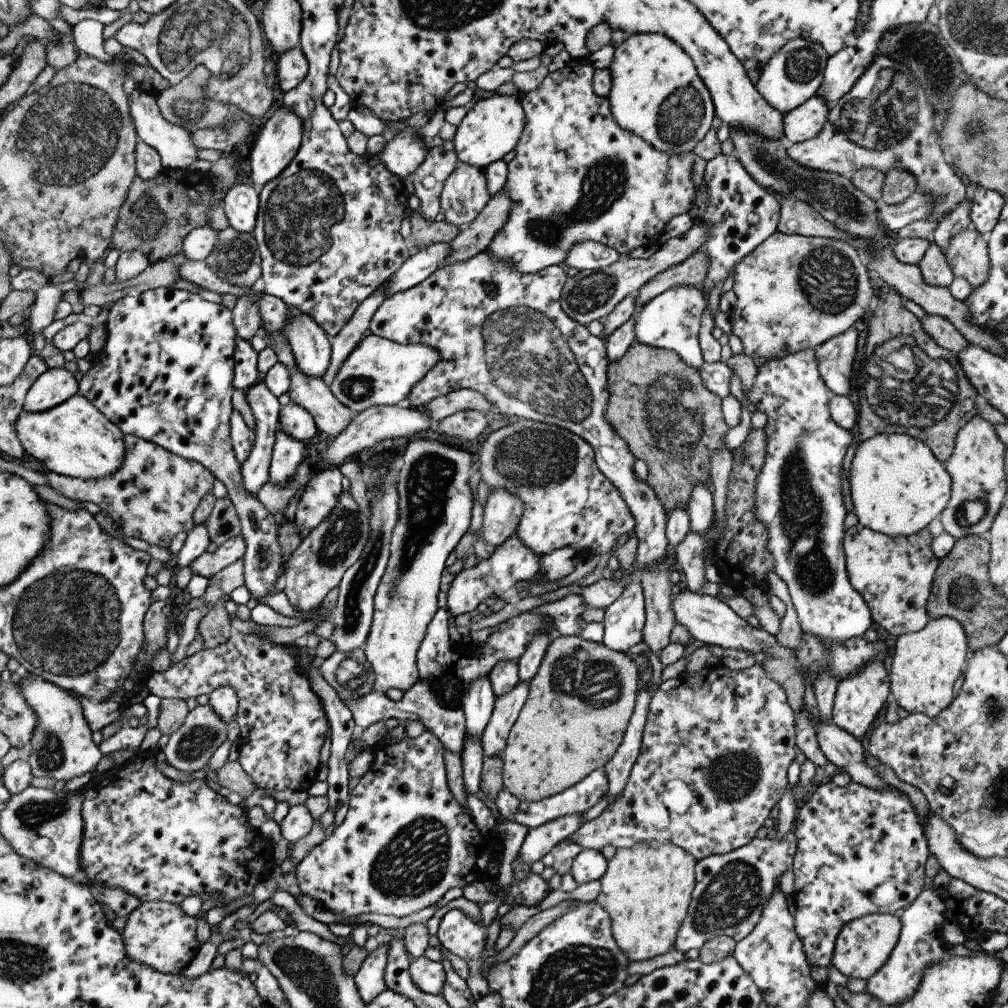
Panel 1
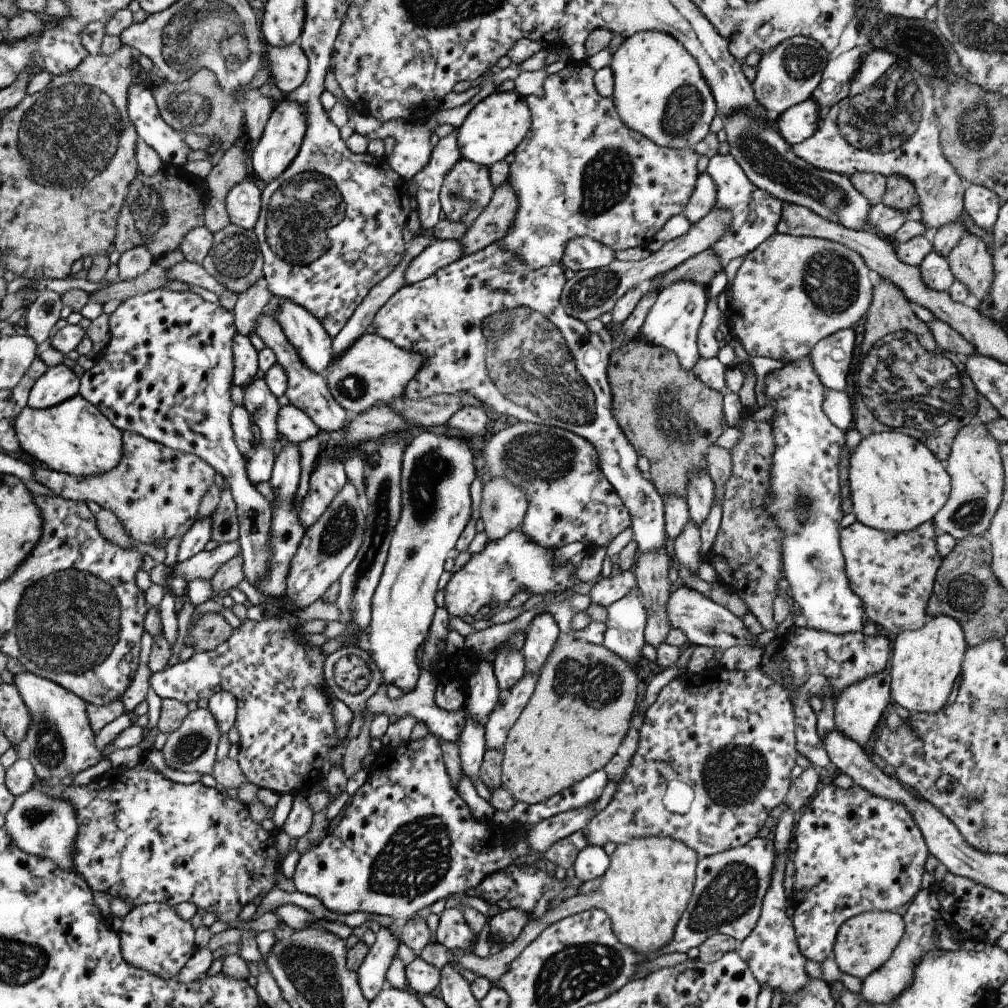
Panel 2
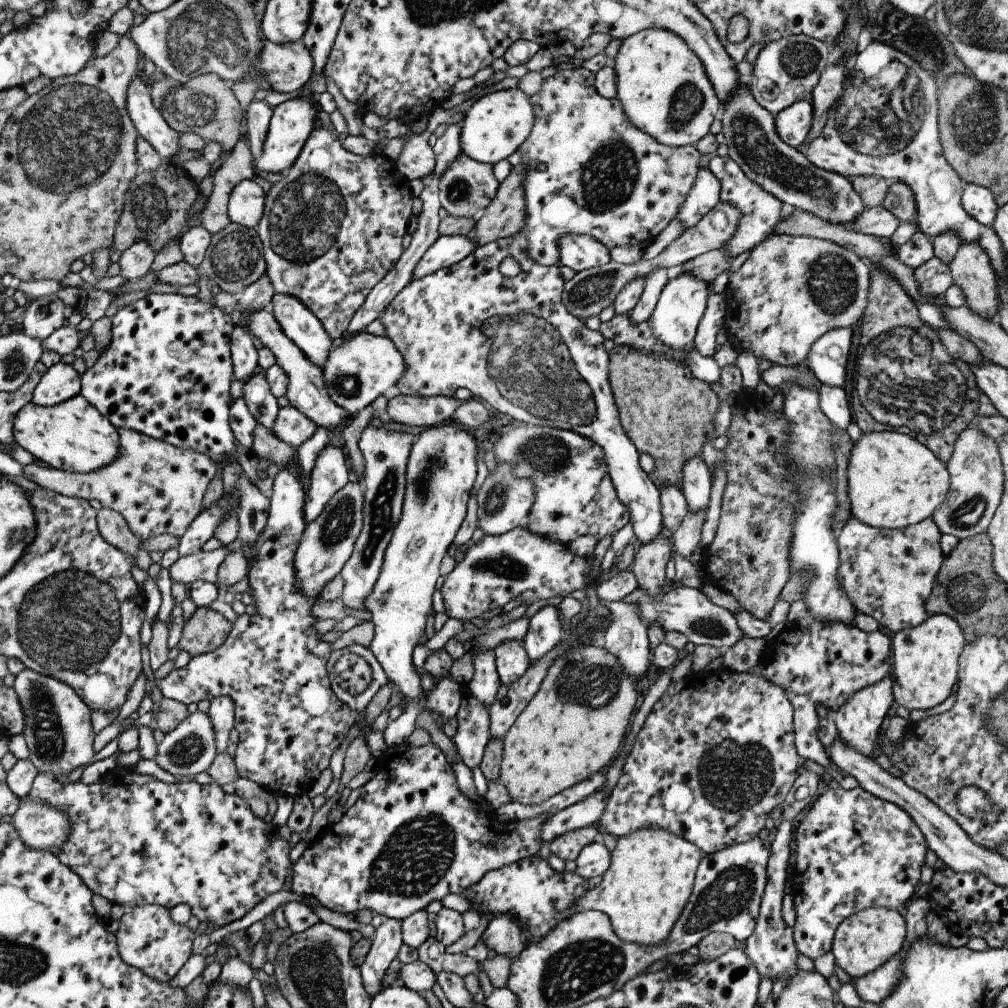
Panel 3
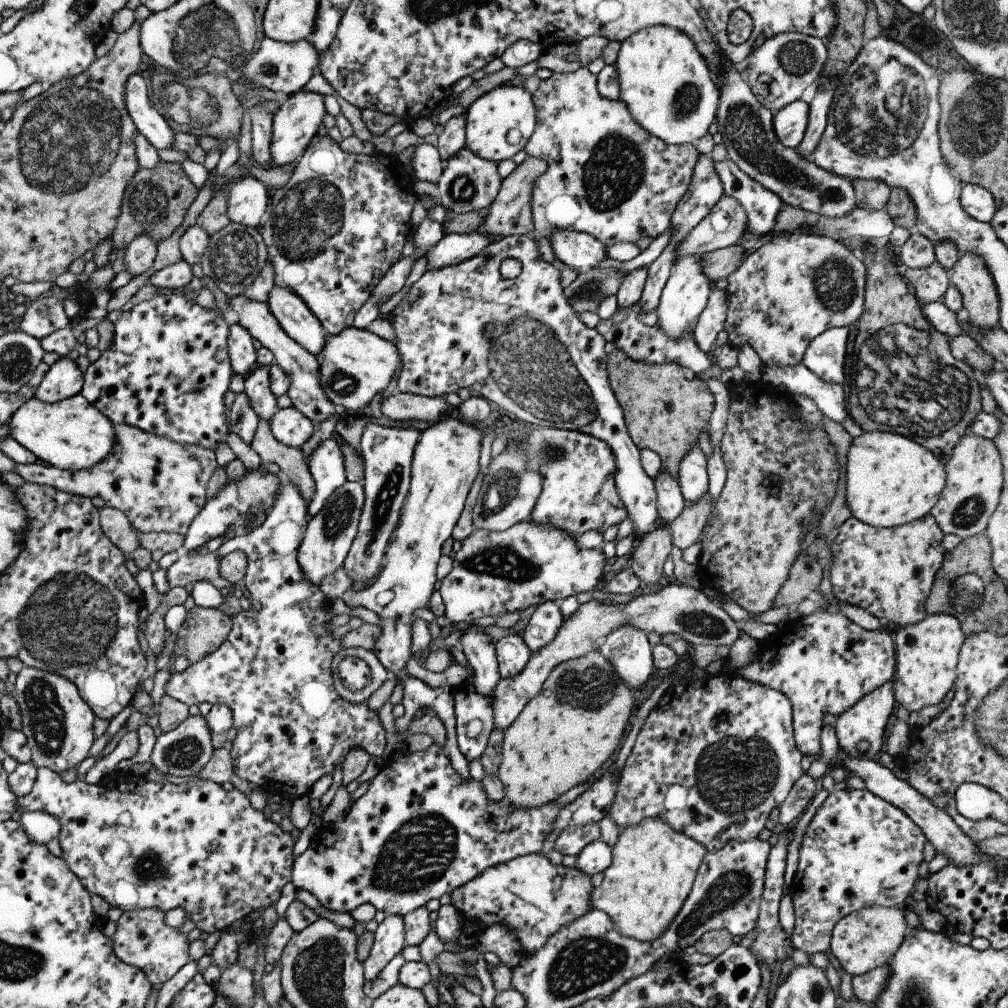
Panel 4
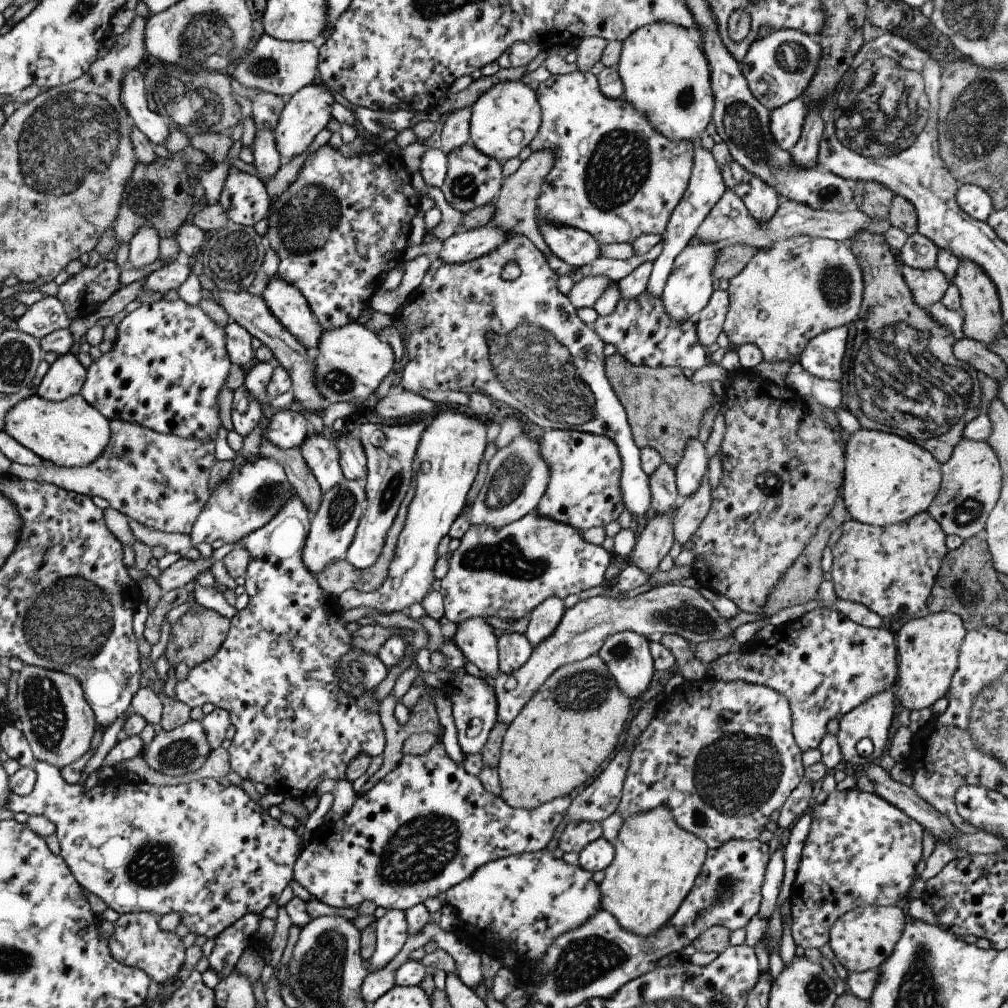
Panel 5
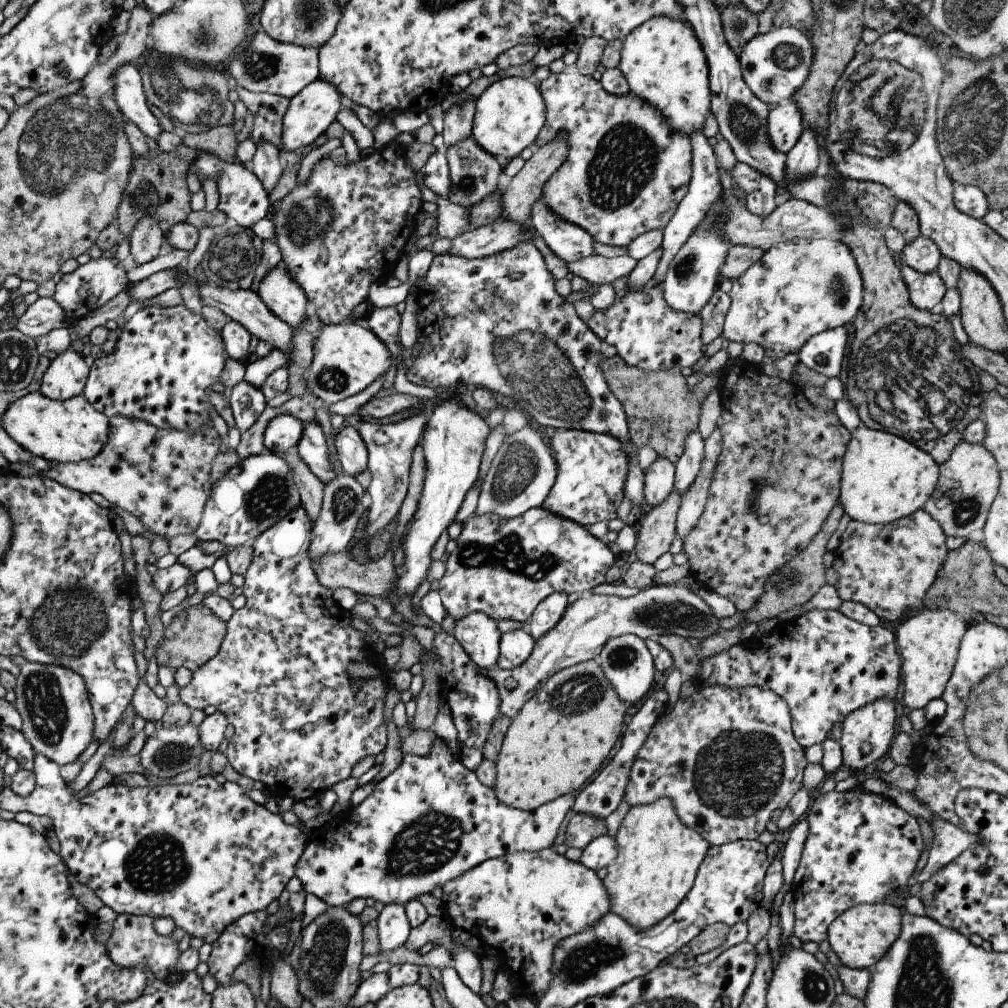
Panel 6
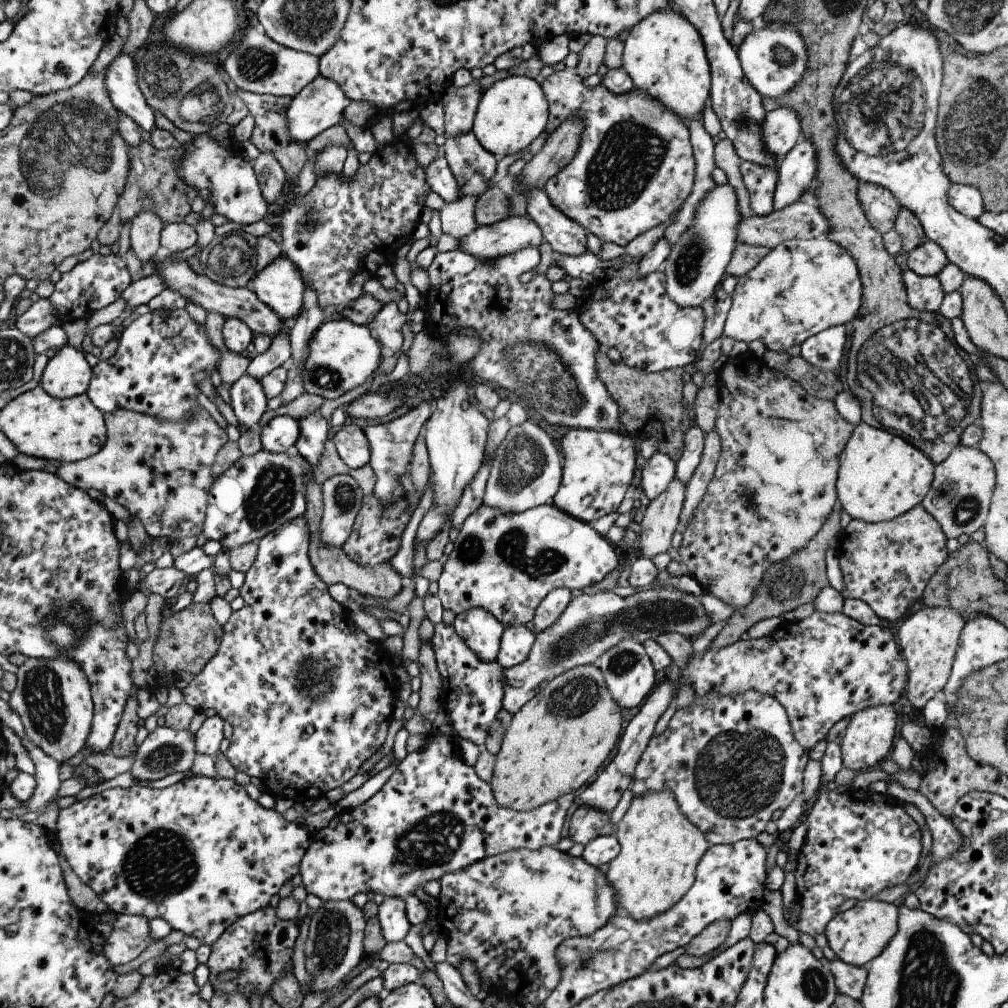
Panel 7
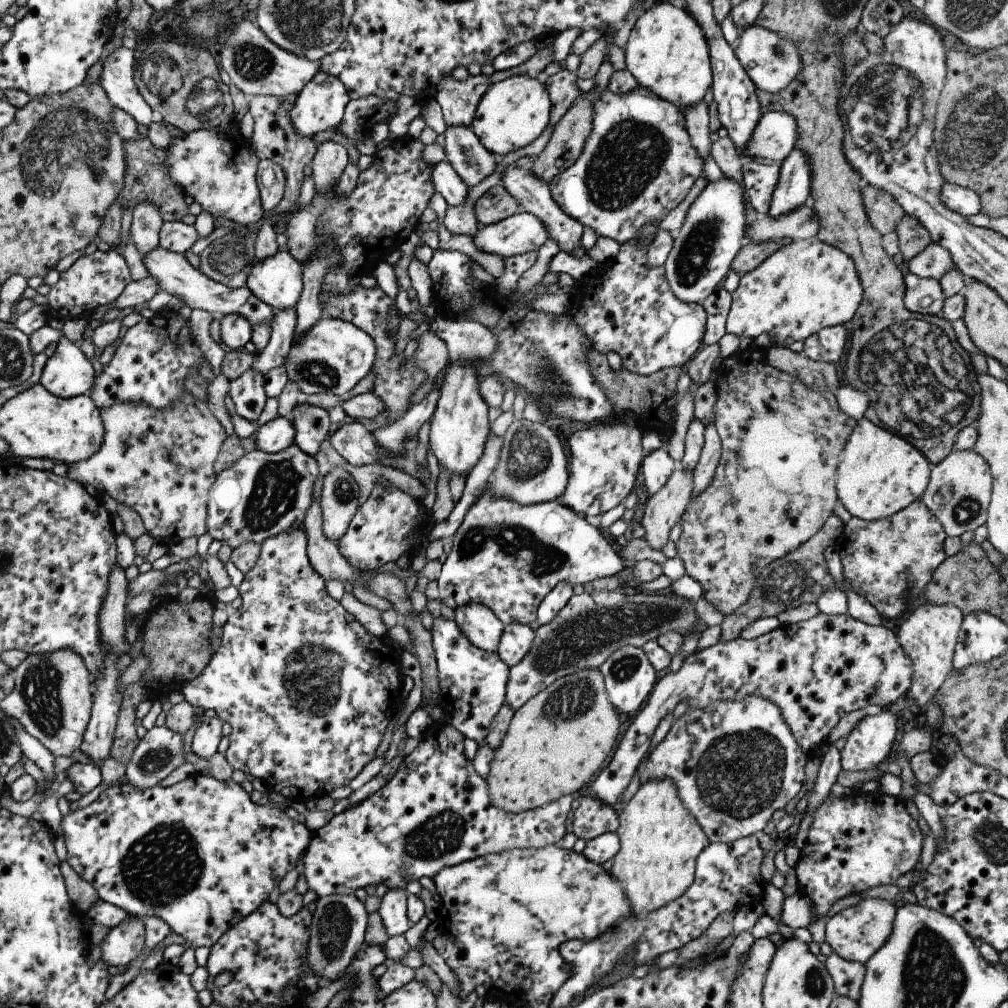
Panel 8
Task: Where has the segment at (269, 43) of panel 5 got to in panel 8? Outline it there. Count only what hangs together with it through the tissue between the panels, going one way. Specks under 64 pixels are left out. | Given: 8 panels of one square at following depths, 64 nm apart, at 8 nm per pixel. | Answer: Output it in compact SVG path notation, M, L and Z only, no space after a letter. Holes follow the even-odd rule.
M250 20L234 23L230 36L220 52L220 71L224 78L238 87L246 96L284 97L299 92L317 75L319 62L305 56L290 54L278 48L262 29Z

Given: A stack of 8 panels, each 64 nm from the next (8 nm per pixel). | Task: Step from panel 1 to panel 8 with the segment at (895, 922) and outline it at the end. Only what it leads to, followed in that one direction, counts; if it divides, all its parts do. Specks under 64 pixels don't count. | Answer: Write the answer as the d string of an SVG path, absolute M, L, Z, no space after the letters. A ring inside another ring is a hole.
M862 897L855 906L848 907L834 914L826 922L825 941L832 947L834 953L844 958L866 964L882 944L888 940L897 908L892 901L880 898Z

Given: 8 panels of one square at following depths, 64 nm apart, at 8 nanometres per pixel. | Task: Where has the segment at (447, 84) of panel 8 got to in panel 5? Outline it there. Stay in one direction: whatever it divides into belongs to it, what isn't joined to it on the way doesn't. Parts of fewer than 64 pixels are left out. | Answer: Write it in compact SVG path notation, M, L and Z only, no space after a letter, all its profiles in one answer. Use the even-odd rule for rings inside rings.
M472 106L450 110L441 132L441 150L444 154L470 142Z

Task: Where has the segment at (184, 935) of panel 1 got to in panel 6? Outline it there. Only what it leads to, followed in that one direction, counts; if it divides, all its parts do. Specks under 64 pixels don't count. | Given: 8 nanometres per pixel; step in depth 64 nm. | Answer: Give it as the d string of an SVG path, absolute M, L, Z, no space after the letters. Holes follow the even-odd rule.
M118 915L112 922L113 931L106 943L106 950L108 950L108 956L114 961L114 964L124 968L148 966L150 972L154 974L154 978L162 980L162 978L168 978L170 974L176 972L181 952L178 950L179 942L172 940L170 936L156 934L154 920L155 918L148 915Z

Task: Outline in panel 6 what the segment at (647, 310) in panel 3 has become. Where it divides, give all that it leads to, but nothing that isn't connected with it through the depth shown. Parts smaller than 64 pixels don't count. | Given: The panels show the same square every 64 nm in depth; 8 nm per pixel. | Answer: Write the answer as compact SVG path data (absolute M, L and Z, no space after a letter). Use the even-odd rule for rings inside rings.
M702 130L690 134L690 140L693 150L693 167L692 178L688 184L688 194L686 198L678 205L674 211L674 216L670 218L670 222L664 227L662 241L662 258L658 263L658 270L653 274L656 282L663 282L670 260L676 256L676 252L682 248L682 244L686 242L688 236L692 236L696 232L696 226L700 224L700 220L704 220L706 212L712 208L710 204L718 200L718 196L723 194L722 184L720 183L720 170L715 157L713 146L709 143L708 138L703 134Z

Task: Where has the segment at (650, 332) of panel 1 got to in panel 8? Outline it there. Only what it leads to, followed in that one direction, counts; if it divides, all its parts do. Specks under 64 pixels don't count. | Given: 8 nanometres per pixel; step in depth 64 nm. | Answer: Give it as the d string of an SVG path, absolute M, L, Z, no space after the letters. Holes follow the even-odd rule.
M728 176L715 182L709 182L700 192L696 201L690 206L684 225L674 233L673 248L663 265L665 279L668 282L670 291L681 302L702 305L704 300L721 286L731 270L732 262L740 248L751 241L746 238L746 201L747 195L743 184L738 184L736 180L730 180Z

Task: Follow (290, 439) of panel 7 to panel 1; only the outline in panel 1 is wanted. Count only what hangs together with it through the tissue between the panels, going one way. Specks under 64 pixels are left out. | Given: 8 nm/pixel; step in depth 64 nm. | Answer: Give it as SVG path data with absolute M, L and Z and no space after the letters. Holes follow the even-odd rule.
M296 403L281 406L279 412L279 429L292 436L298 442L307 443L318 434L318 427L312 418L312 414Z

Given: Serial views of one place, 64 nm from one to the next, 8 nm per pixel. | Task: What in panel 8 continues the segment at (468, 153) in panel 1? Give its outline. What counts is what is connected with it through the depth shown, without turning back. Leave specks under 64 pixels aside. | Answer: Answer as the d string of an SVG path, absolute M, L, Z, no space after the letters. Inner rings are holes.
M514 75L492 83L478 103L470 127L482 146L501 158L532 144L548 126L550 111L551 100L546 86L536 78Z

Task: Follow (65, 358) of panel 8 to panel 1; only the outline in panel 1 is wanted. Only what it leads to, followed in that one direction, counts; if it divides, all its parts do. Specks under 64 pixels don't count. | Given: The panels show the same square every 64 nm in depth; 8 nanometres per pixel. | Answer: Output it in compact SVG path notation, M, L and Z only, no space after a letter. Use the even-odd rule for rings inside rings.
M64 367L52 368L42 373L30 386L24 399L26 412L44 412L78 394L79 382Z

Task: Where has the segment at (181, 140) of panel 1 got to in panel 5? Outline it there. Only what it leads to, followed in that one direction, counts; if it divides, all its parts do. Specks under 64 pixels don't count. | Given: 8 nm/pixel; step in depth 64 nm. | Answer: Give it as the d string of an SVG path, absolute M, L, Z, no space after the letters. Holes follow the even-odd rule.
M138 68L126 72L120 88L122 106L126 108L136 128L143 132L150 142L162 146L171 133L168 129L169 124L164 122L164 118L159 113L150 110L146 91L145 78Z

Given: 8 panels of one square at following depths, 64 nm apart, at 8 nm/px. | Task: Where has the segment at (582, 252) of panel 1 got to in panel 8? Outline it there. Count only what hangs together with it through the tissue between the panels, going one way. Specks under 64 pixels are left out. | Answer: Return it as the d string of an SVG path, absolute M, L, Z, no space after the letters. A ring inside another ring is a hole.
M510 164L502 176L502 184L506 191L524 208L526 213L536 216L547 231L548 239L554 240L560 251L572 253L582 247L584 226L567 216L552 199L549 184L539 180L530 169Z

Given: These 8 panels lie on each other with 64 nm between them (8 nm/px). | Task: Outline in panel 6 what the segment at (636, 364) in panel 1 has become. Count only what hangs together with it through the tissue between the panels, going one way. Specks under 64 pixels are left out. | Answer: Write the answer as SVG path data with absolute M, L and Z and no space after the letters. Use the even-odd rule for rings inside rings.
M620 355L613 358L604 356L600 368L610 392L622 403L628 421L628 434L634 446L640 449L648 444L659 456L667 458L675 465L683 455L686 436L690 432L699 432L700 406L710 390L721 386L720 378L710 373L696 386L689 388L680 367L646 372L630 366L620 358Z

